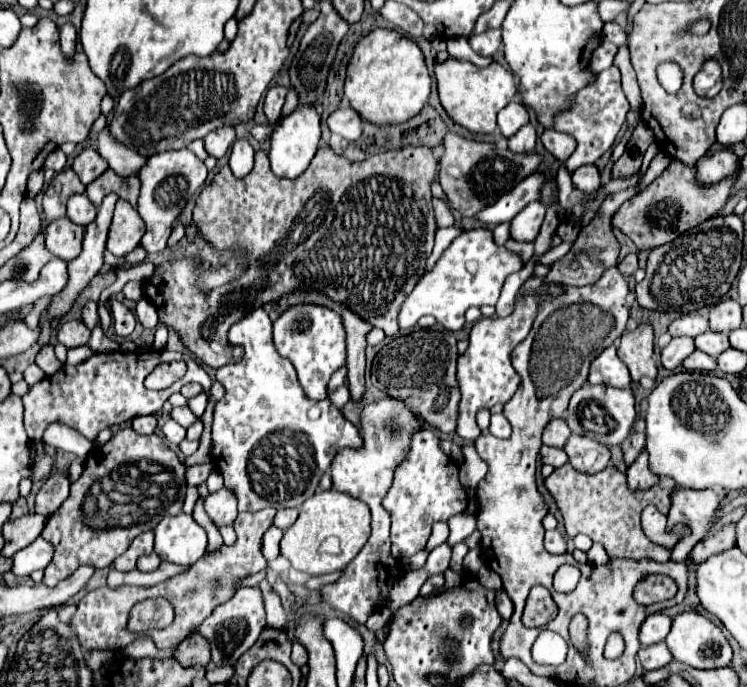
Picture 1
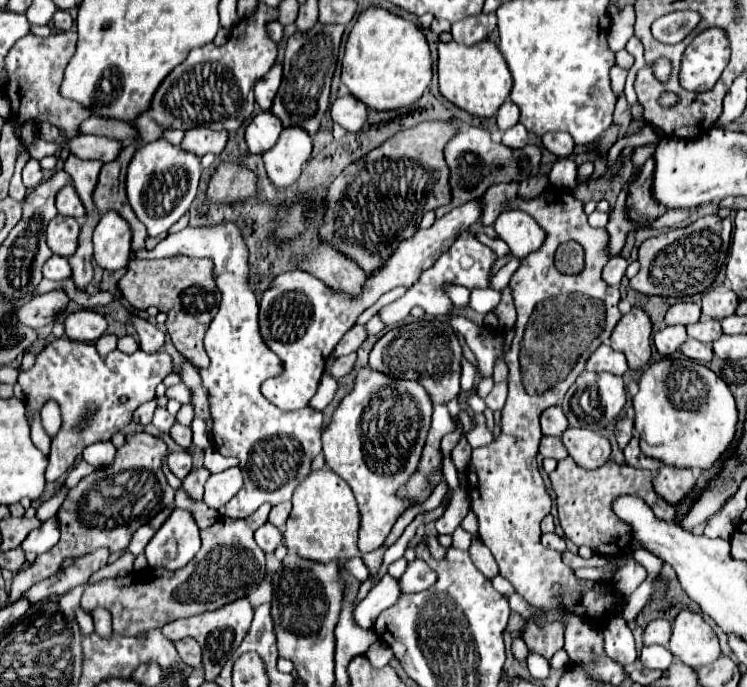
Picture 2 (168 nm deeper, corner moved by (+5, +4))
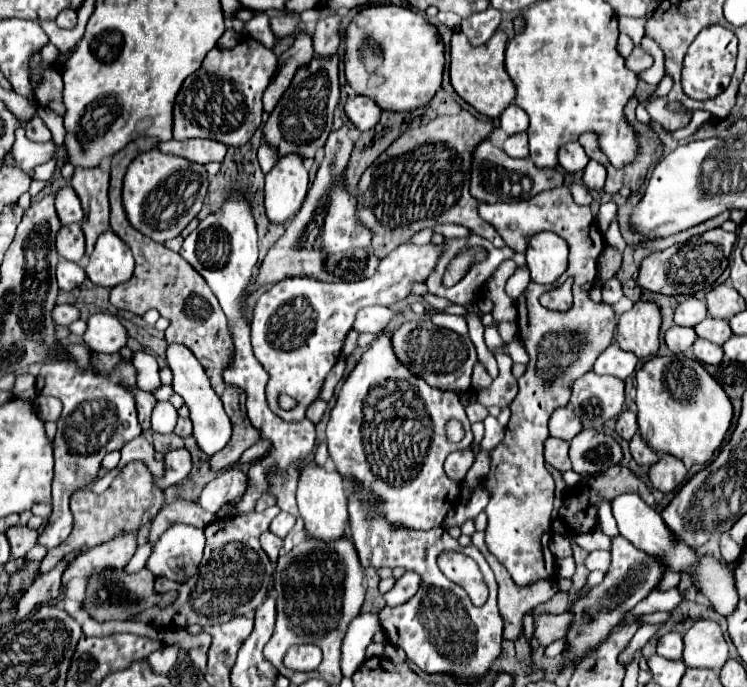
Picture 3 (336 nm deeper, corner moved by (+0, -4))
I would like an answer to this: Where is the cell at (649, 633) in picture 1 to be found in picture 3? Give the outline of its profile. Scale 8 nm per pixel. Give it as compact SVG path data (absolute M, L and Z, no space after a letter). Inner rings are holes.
M677 632L663 634L657 642L657 654L669 660L681 660L683 656L683 636Z

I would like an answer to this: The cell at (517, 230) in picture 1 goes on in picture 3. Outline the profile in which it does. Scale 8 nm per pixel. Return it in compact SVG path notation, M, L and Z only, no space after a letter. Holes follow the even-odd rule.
M553 232L535 234L527 250L531 280L537 284L553 284L567 270L569 248L563 238Z

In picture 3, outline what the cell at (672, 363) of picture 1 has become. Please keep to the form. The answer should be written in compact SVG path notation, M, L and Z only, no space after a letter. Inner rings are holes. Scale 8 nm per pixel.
M673 324L673 326L665 332L665 342L667 342L667 346L669 346L669 350L671 350L673 354L689 350L689 348L693 346L695 338L697 338L697 334L695 334L693 328L685 328L685 326L677 326L677 324Z

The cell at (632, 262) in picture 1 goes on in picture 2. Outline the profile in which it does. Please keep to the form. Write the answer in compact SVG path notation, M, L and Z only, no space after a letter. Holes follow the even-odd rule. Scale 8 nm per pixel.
M622 256L610 258L610 262L604 266L604 272L602 272L604 282L608 282L610 286L620 284L620 280L622 280L626 268L628 268L628 260L626 260L626 258L622 258Z

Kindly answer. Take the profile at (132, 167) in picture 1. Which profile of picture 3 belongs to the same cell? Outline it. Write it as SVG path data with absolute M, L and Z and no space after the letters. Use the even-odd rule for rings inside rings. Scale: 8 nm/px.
M23 128L17 130L17 140L15 140L13 148L11 148L11 158L13 158L13 164L15 164L19 170L23 170L23 174L27 174L27 176L31 178L35 166L51 160L53 156L55 156L57 160L65 158L65 148L63 148L63 146L57 148L53 142L45 142L45 144L31 142L31 140L25 136Z

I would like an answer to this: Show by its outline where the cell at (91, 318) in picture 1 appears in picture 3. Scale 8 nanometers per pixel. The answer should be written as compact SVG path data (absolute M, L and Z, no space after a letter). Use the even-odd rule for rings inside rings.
M99 168L75 170L71 186L75 188L85 212L81 228L87 238L87 252L85 252L87 258L93 252L95 240L109 230L109 200L107 200L109 174Z

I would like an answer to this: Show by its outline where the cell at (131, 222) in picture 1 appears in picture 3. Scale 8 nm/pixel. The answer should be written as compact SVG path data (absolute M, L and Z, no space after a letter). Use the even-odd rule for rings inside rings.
M107 230L99 236L85 272L95 286L113 288L131 278L133 254L129 254L129 246L125 246L125 242L121 242L113 230Z

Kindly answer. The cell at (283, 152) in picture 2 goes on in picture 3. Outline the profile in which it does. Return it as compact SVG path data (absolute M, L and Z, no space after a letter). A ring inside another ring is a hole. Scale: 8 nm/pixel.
M295 154L281 158L265 176L265 212L269 222L285 224L291 220L307 196L309 178L303 160Z

